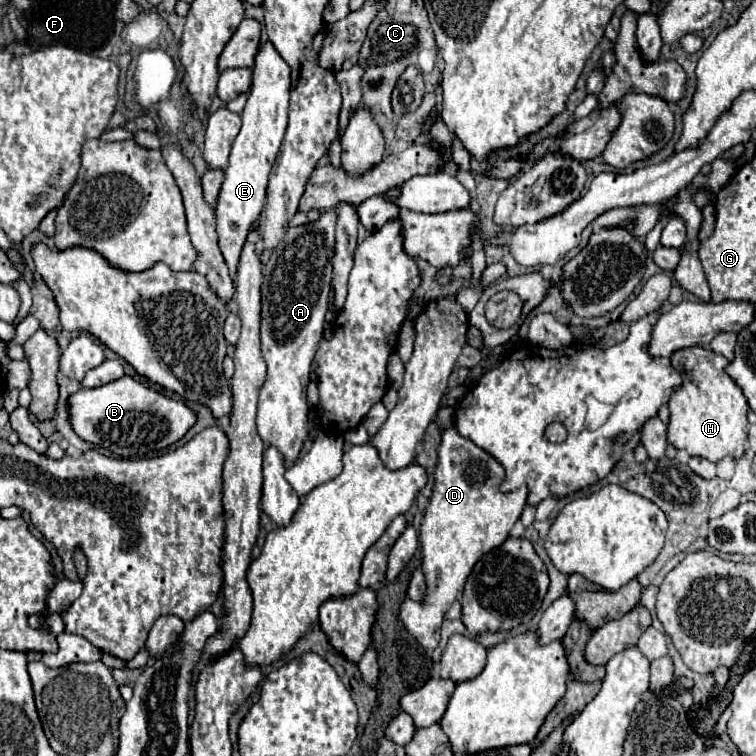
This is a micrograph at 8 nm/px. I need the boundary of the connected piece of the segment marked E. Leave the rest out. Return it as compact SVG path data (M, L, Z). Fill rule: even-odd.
M266 41L260 43L256 61L254 61L254 79L250 95L242 113L242 129L232 145L230 163L224 171L224 183L218 195L216 215L218 215L218 243L230 273L236 273L242 245L246 241L252 223L260 217L266 203L266 185L268 173L276 161L286 123L288 123L288 99L290 99L290 67L278 55L276 47Z

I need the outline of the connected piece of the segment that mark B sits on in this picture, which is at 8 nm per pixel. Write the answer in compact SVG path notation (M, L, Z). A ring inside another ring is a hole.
M134 377L116 379L104 387L82 389L68 399L72 429L88 443L106 447L118 457L144 459L186 435L198 415L184 403L144 385Z

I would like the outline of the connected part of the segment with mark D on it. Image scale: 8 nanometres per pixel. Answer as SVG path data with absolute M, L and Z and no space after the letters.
M448 427L442 433L438 461L434 467L434 489L420 525L426 593L422 601L406 597L400 605L400 619L404 627L426 651L436 649L440 643L440 625L450 605L464 591L466 579L476 561L508 539L512 525L526 507L524 487L504 495L500 493L502 479L504 469L496 463L496 459L492 459L492 455L476 447L470 439L458 435L454 427Z

